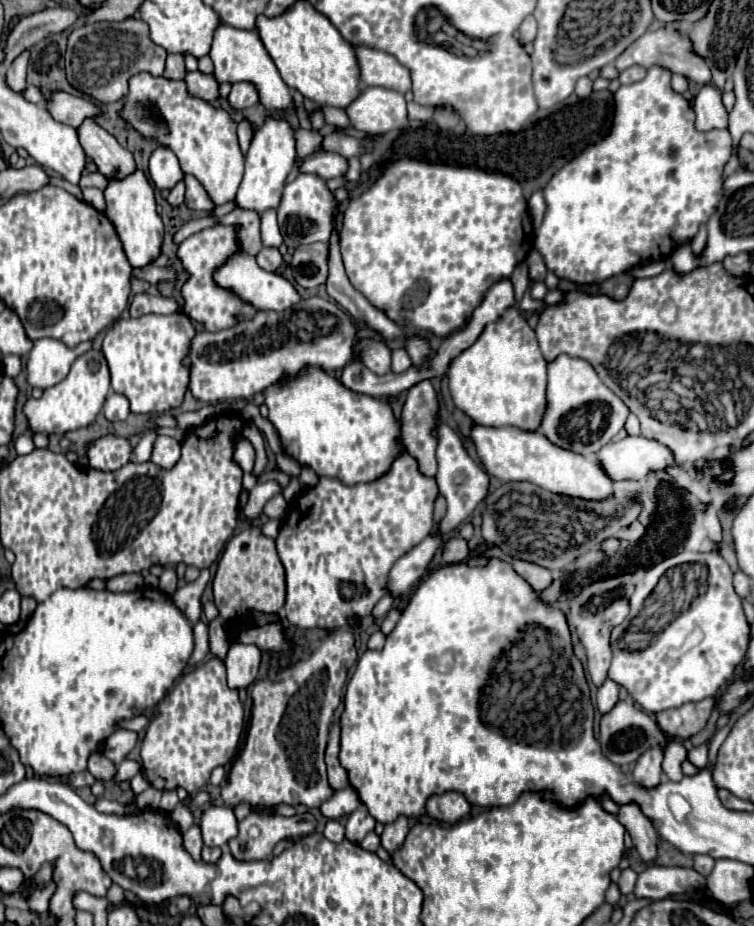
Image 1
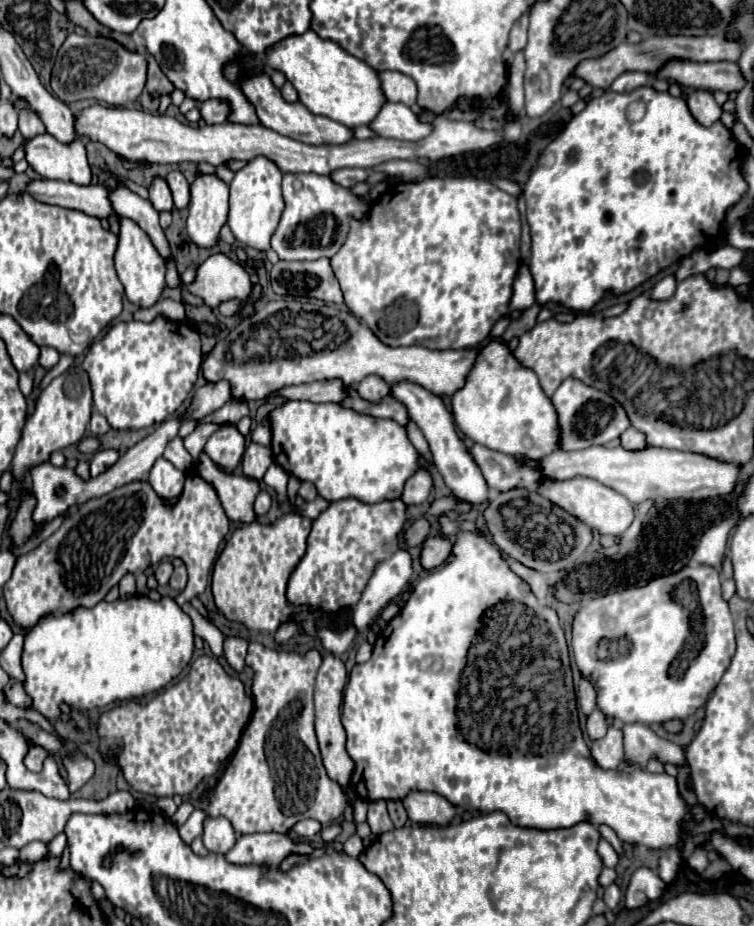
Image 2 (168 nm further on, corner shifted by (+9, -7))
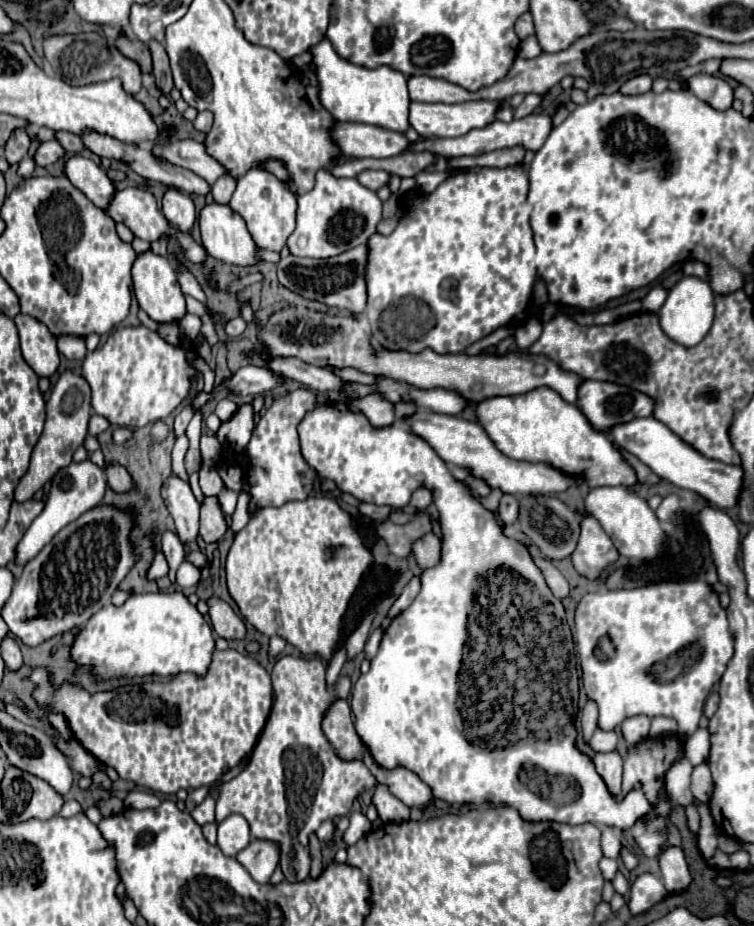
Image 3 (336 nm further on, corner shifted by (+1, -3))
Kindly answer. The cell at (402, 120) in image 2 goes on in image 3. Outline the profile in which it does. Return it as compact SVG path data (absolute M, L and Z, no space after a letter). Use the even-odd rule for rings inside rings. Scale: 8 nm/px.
M469 100L461 104L423 104L423 102L411 102L411 114L409 122L421 136L435 136L435 138L455 138L463 136L469 130L485 128L491 122L495 122L495 114L501 110L505 102L503 100Z

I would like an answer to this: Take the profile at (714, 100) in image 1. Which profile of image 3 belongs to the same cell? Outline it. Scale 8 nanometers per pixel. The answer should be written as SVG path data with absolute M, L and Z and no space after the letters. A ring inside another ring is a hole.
M695 74L685 80L687 90L717 110L725 110L733 102L733 86L711 74Z

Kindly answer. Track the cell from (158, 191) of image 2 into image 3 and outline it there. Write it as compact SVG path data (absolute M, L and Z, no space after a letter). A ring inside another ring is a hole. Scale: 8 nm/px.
M167 190L167 194L163 196L163 214L171 224L175 224L185 234L191 234L193 224L197 220L193 200L177 190Z

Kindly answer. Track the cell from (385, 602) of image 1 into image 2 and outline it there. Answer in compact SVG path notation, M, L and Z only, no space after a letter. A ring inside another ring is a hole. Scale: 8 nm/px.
M349 626L345 632L341 632L341 634L333 634L329 628L323 628L321 630L321 634L319 634L319 638L323 640L323 648L325 650L329 650L329 652L333 652L333 654L343 654L347 648L349 648L349 644L353 642L353 638L357 636L357 630L355 630L355 626Z

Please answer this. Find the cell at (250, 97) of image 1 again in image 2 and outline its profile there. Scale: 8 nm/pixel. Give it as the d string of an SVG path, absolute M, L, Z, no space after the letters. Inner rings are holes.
M211 98L201 104L201 116L205 118L207 124L223 124L225 120L229 120L229 114L231 114L231 106L227 100Z

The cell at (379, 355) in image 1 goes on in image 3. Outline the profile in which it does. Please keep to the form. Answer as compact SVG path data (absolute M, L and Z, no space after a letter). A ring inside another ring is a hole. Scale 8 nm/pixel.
M367 396L365 400L357 400L355 406L367 416L373 428L385 428L395 422L395 406L385 404L381 396Z

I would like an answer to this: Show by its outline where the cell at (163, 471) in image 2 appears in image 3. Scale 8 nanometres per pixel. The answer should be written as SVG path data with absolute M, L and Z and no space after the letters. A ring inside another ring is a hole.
M171 476L165 484L163 484L163 500L169 508L169 512L173 514L175 520L175 530L179 540L185 546L185 554L187 560L197 566L199 570L207 568L211 562L209 558L201 552L197 538L199 538L199 502L195 500L191 486L187 482L183 482L177 476Z

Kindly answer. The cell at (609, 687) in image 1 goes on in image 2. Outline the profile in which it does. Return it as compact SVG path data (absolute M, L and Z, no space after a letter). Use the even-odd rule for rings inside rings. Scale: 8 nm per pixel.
M595 708L589 714L589 718L587 718L587 732L589 732L591 740L597 740L597 738L605 736L605 732L607 732L607 716L599 708Z

